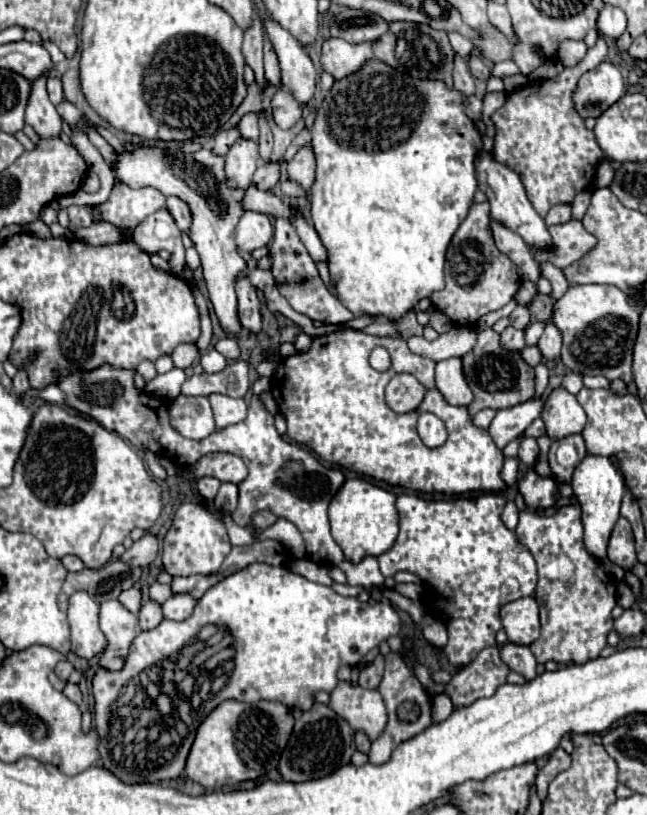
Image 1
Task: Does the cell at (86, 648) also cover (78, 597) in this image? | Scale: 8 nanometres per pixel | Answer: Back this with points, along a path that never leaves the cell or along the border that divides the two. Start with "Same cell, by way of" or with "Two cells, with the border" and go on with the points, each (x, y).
Same cell, by way of (84, 623)

